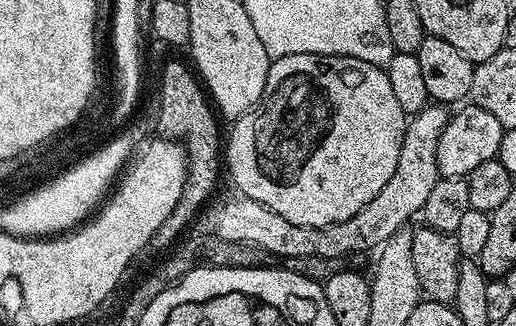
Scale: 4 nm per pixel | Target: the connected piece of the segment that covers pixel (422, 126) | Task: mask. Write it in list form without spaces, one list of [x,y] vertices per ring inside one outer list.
[[[427,105],[409,116],[404,141],[400,149],[400,161],[396,161],[396,173],[392,173],[388,185],[384,185],[384,189],[380,189],[380,193],[376,193],[376,197],[372,197],[372,201],[368,201],[368,205],[364,205],[364,209],[360,209],[360,213],[356,213],[356,217],[348,217],[348,221],[340,221],[323,227],[292,225],[292,221],[287,221],[285,217],[280,217],[280,213],[268,209],[268,205],[260,205],[260,201],[237,197],[238,199],[232,200],[219,213],[218,220],[212,227],[213,234],[219,235],[224,241],[251,243],[258,247],[259,252],[271,251],[272,254],[279,255],[283,260],[288,257],[304,257],[305,255],[312,257],[349,257],[355,253],[370,253],[370,250],[373,249],[374,251],[380,248],[396,232],[403,230],[408,224],[406,222],[413,215],[415,218],[421,212],[424,201],[428,201],[428,197],[432,194],[432,185],[436,185],[436,181],[440,177],[436,165],[436,147],[447,118],[447,108],[442,105]]]

